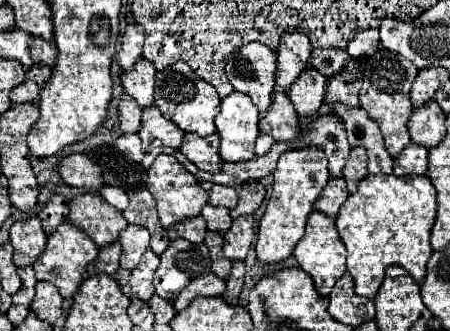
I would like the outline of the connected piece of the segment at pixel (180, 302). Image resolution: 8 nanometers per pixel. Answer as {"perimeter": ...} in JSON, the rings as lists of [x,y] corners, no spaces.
{"perimeter":[[[213,273],[203,275],[193,279],[175,299],[175,311],[183,311],[197,295],[205,295],[205,297],[215,297],[215,295],[223,295],[225,291],[225,281]]]}

